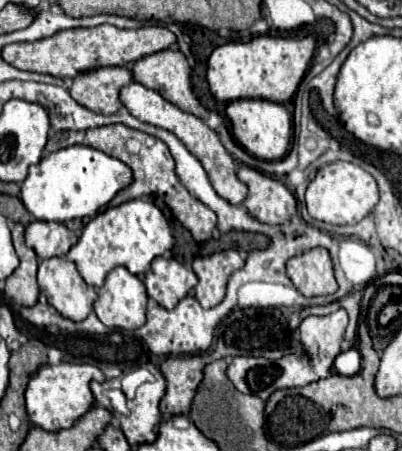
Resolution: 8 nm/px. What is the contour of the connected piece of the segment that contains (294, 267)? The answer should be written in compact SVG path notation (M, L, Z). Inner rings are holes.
M326 248L308 250L286 264L288 278L304 296L326 296L338 290L332 258Z

